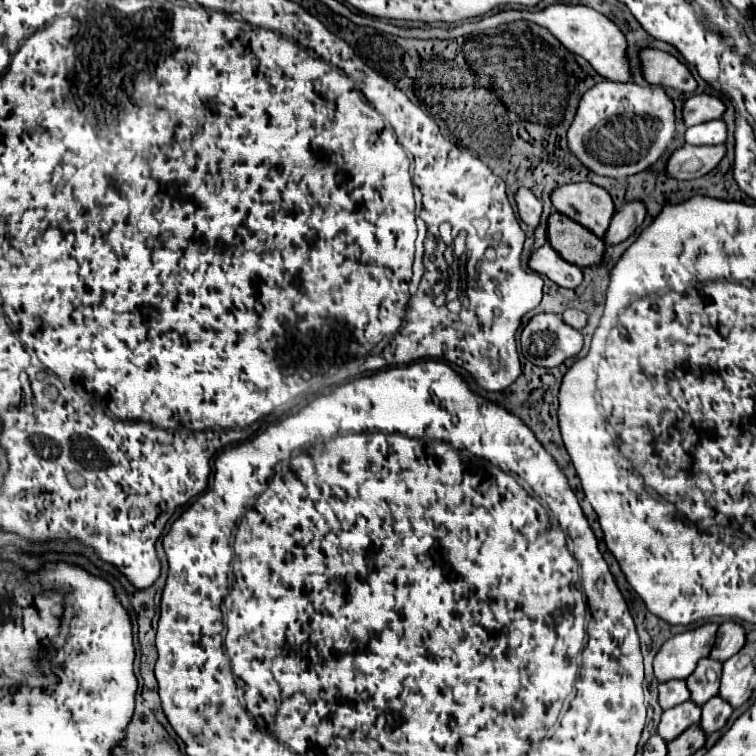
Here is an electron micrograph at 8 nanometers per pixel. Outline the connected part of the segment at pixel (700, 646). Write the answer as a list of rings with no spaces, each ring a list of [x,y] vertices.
[[[706,622],[694,630],[676,634],[674,638],[666,640],[654,658],[654,676],[660,682],[688,678],[694,672],[698,660],[710,654],[716,640],[716,630],[716,622]]]

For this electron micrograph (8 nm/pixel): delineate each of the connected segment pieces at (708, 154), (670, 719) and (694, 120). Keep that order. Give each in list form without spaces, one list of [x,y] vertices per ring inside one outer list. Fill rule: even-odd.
[[[684,144],[668,160],[668,174],[676,180],[692,180],[708,174],[726,156],[726,144],[692,146]]]
[[[686,700],[686,704],[678,704],[662,714],[662,720],[658,724],[658,734],[664,740],[674,740],[680,736],[688,726],[700,722],[702,708],[698,704],[692,704],[692,700]]]
[[[694,94],[684,102],[684,122],[686,126],[696,126],[702,122],[718,120],[726,112],[726,104],[712,94]]]

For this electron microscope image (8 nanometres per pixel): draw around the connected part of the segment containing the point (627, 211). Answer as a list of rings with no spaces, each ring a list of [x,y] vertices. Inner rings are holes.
[[[642,200],[626,202],[612,218],[612,224],[604,236],[606,244],[618,244],[626,240],[646,218],[646,204]]]

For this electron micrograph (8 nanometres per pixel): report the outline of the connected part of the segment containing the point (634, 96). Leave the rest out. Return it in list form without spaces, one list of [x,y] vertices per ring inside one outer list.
[[[604,80],[582,96],[576,120],[568,130],[568,146],[592,172],[626,178],[650,168],[664,154],[674,138],[674,128],[674,102],[664,88]]]

